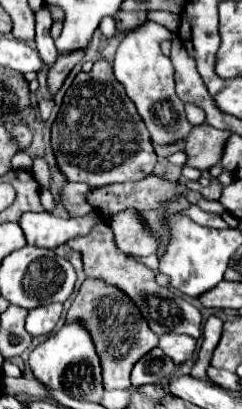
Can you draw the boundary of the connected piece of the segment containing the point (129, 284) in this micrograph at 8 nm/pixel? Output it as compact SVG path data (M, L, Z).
M106 220L98 222L86 236L72 238L68 242L68 246L82 254L84 274L88 278L100 278L106 284L112 284L118 290L122 290L138 306L140 314L144 316L144 320L148 322L148 326L154 334L162 336L168 332L176 332L176 334L186 334L192 338L200 336L200 324L202 324L200 310L196 306L192 306L190 302L186 302L184 298L176 296L170 288L158 286L154 280L154 272L146 264L142 264L134 256L118 250L114 244L114 232Z

